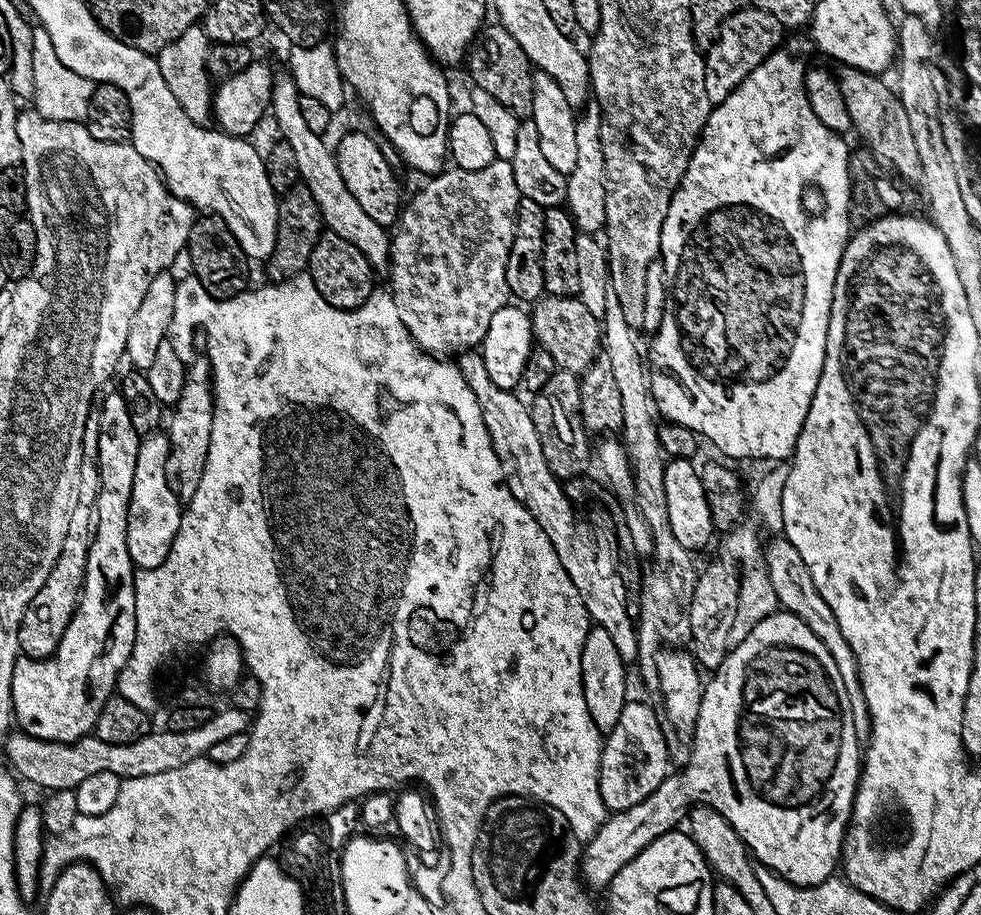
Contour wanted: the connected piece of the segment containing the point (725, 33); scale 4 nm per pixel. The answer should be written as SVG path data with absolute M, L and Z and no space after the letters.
M741 8L725 18L720 31L707 49L704 58L706 74L706 98L713 106L721 104L763 60L781 47L780 39L786 35L784 25L766 10Z

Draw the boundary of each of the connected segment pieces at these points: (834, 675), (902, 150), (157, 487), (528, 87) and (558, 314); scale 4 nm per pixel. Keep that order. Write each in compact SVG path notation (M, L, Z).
M777 610L762 618L762 622L758 622L758 626L754 626L754 630L750 630L750 634L742 638L742 642L734 645L711 676L712 681L709 684L707 681L703 685L700 694L698 722L695 732L690 736L690 759L686 765L687 771L692 771L693 777L700 776L698 788L699 791L701 788L702 791L708 792L707 803L726 818L728 825L743 838L749 853L763 867L803 888L820 884L835 873L832 872L835 868L837 871L844 846L844 833L847 832L848 822L852 818L852 803L856 801L856 786L860 783L862 771L862 741L856 736L848 691L842 674L838 674L838 666L834 666L834 658L830 658L830 650L822 646L818 634L814 634L814 630L810 630L810 626L802 618L798 618L792 612Z
M843 67L838 74L843 100L850 112L852 125L865 140L876 159L889 164L904 180L921 176L920 159L913 139L909 117L897 91L883 81L884 78L860 68Z
M157 430L151 435L145 435L138 450L138 466L134 466L134 486L128 503L126 538L132 563L140 570L162 566L178 534L182 501L177 496L172 481L168 479L168 445L168 437L163 431Z
M499 22L485 23L466 57L467 64L468 72L472 75L471 83L475 87L486 90L515 116L531 117L534 102L533 69L522 46L518 46L518 41L515 40L514 34L510 34L510 30L506 30Z
M543 295L531 309L532 335L539 347L550 350L557 369L583 374L597 359L602 344L602 320L576 296Z

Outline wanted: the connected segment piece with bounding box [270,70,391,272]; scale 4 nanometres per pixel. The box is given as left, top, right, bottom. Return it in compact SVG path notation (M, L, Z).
M284 70L282 73L273 75L270 112L271 115L274 114L281 139L293 147L301 181L306 184L314 200L318 202L325 227L358 247L358 250L365 254L373 271L387 271L391 263L391 237L385 225L375 222L374 218L370 217L370 214L367 214L366 210L355 201L354 194L346 188L331 147L329 145L327 147L326 140L311 132L307 127L300 111L299 98L300 93L292 75Z

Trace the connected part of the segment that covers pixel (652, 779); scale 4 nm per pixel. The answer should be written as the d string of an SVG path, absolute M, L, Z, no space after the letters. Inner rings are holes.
M625 703L622 714L618 714L618 722L607 733L600 750L598 786L602 802L608 807L609 813L638 806L638 802L654 794L654 790L658 790L660 783L670 774L669 737L664 736L665 725L662 720L660 725L650 705L632 703Z

